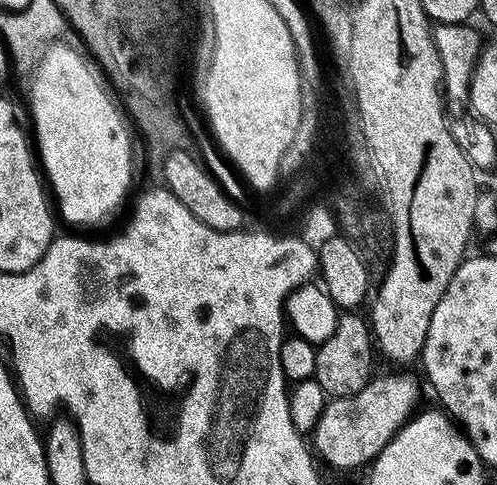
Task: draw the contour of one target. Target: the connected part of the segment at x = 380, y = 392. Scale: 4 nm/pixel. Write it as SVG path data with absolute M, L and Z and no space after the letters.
M400 373L397 377L373 376L362 391L349 397L331 398L325 404L316 428L310 434L311 444L315 452L320 452L336 469L367 466L376 460L405 421L417 412L416 400L419 397L420 385L412 373Z

